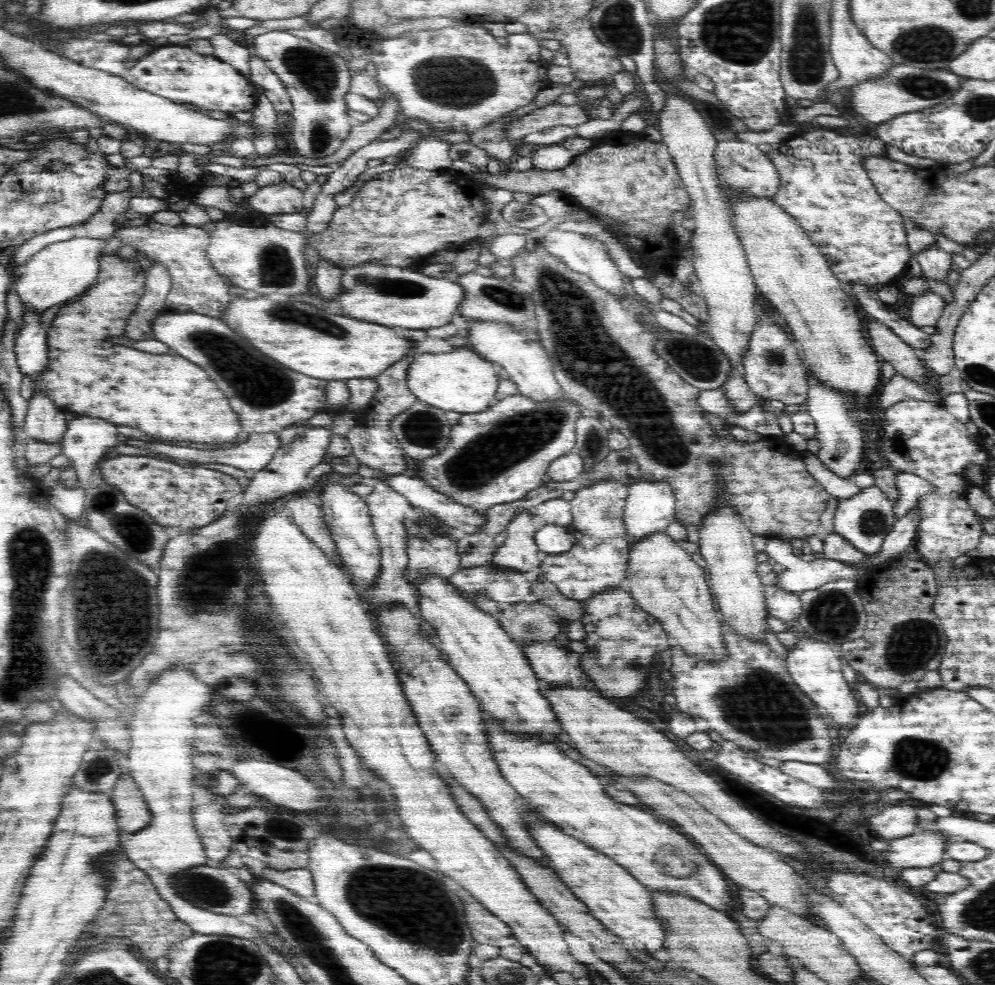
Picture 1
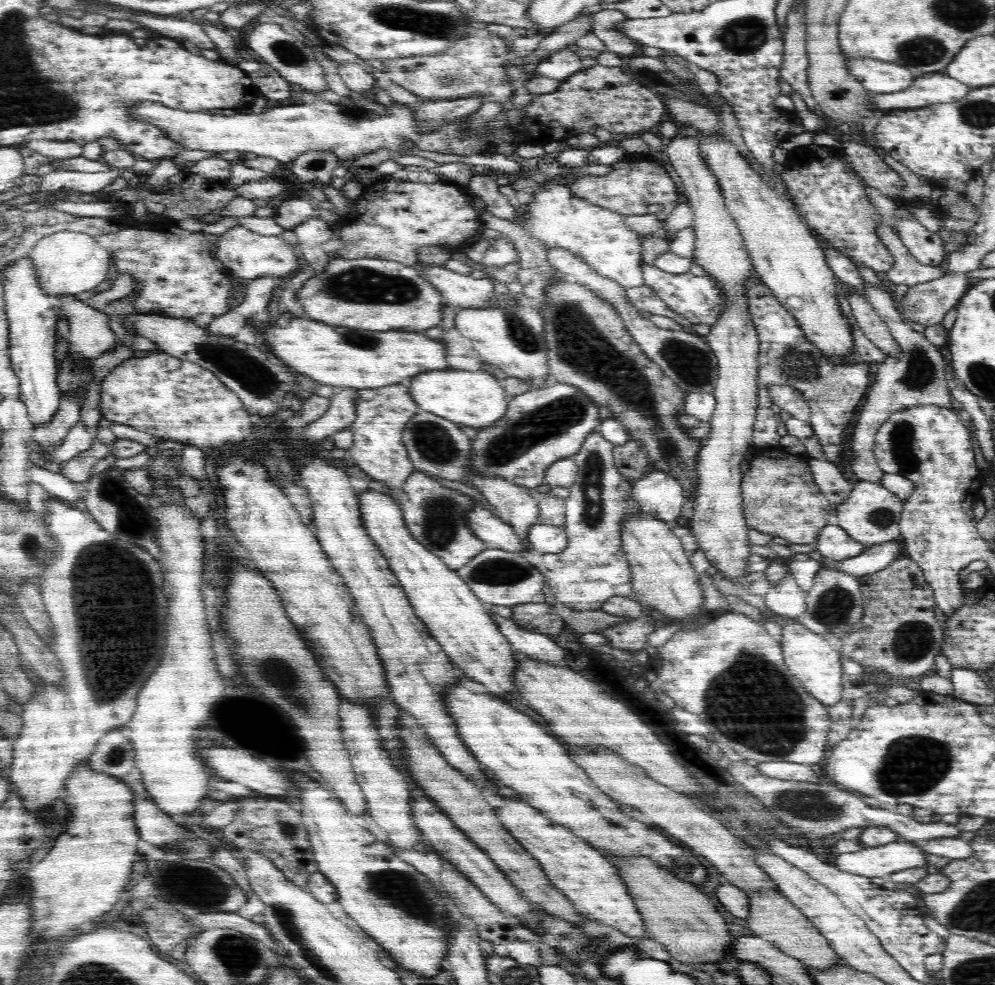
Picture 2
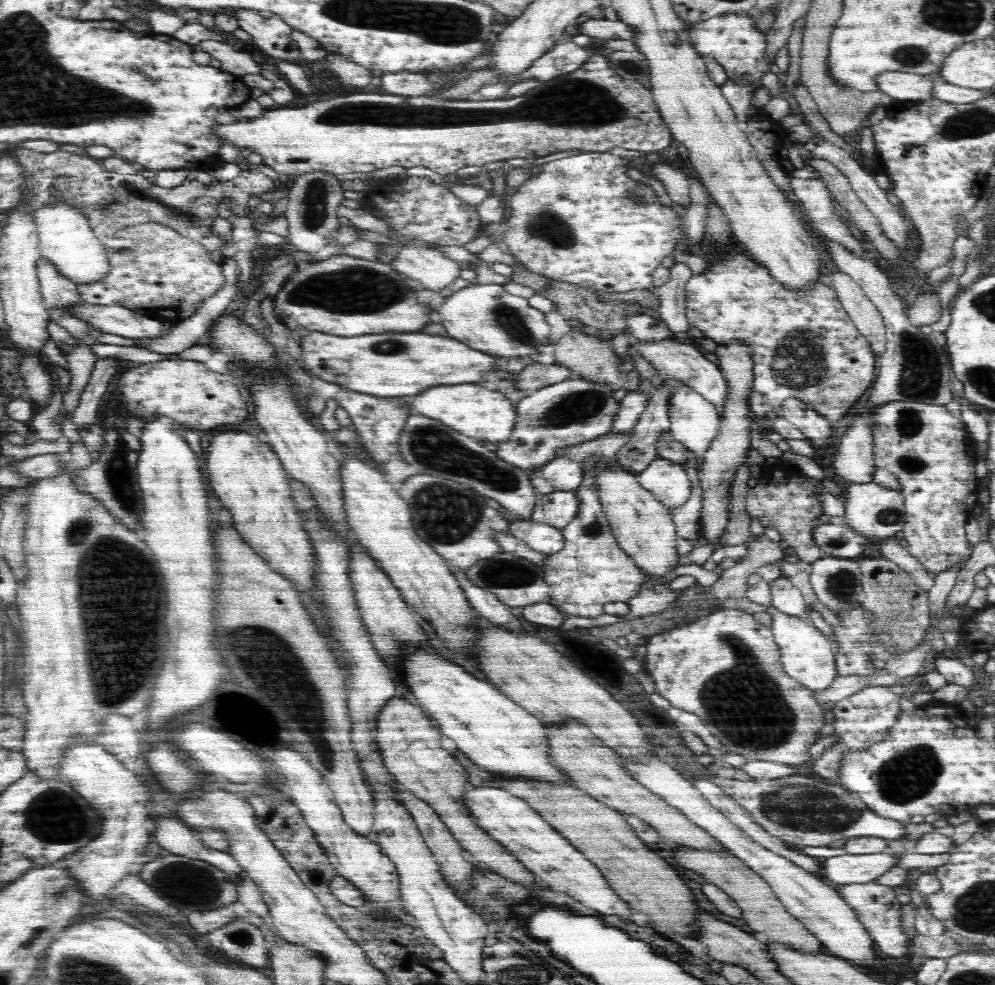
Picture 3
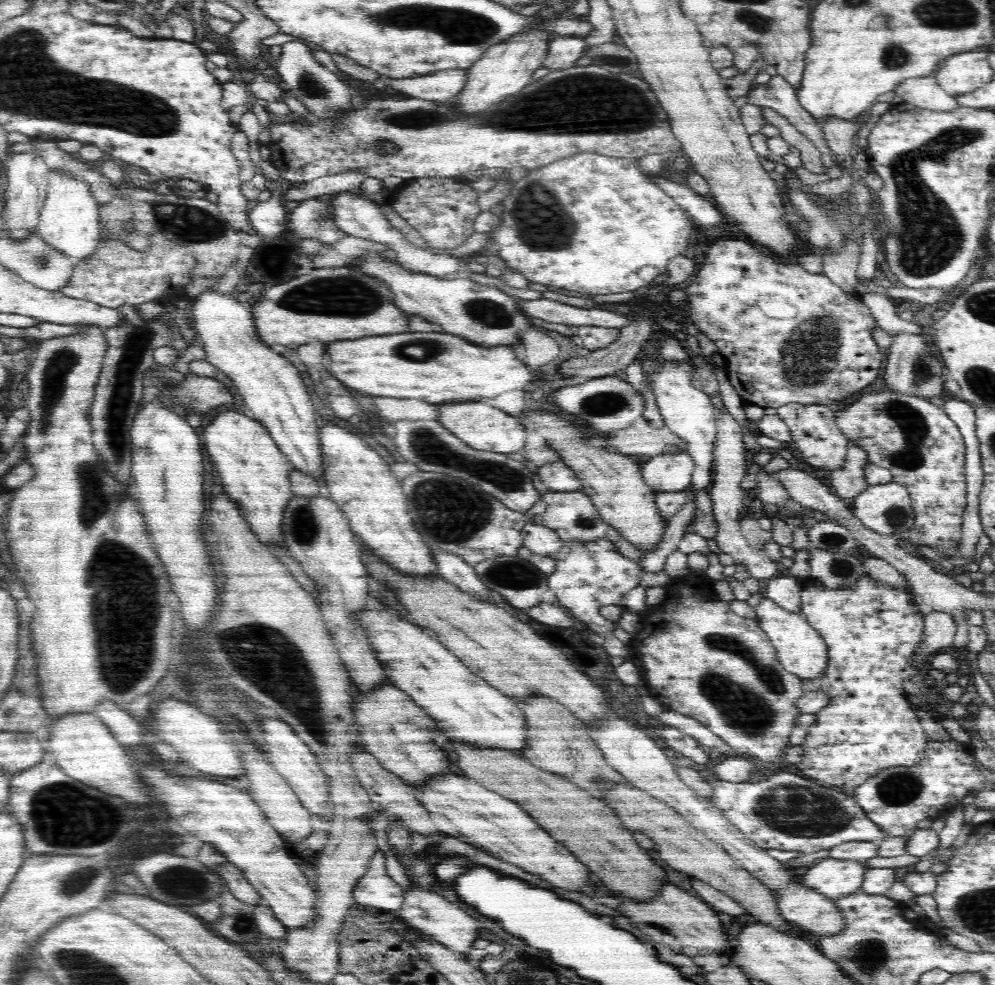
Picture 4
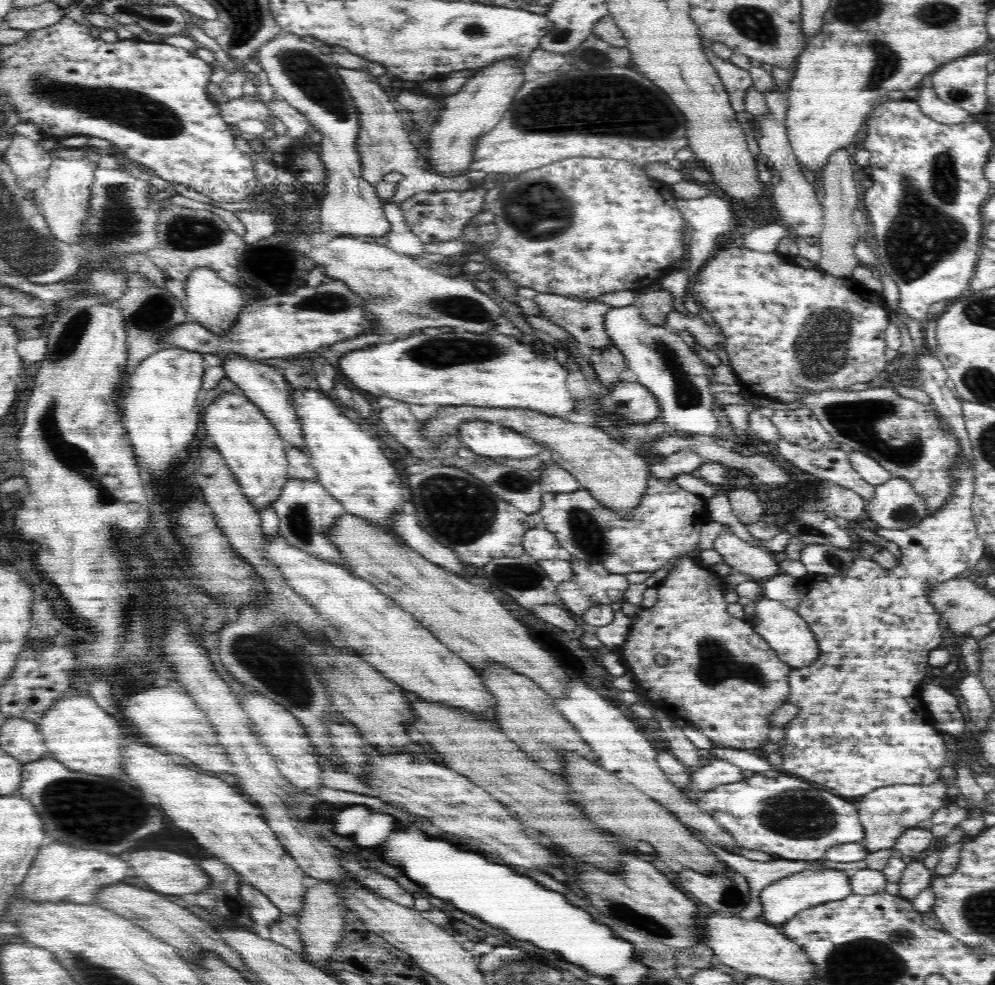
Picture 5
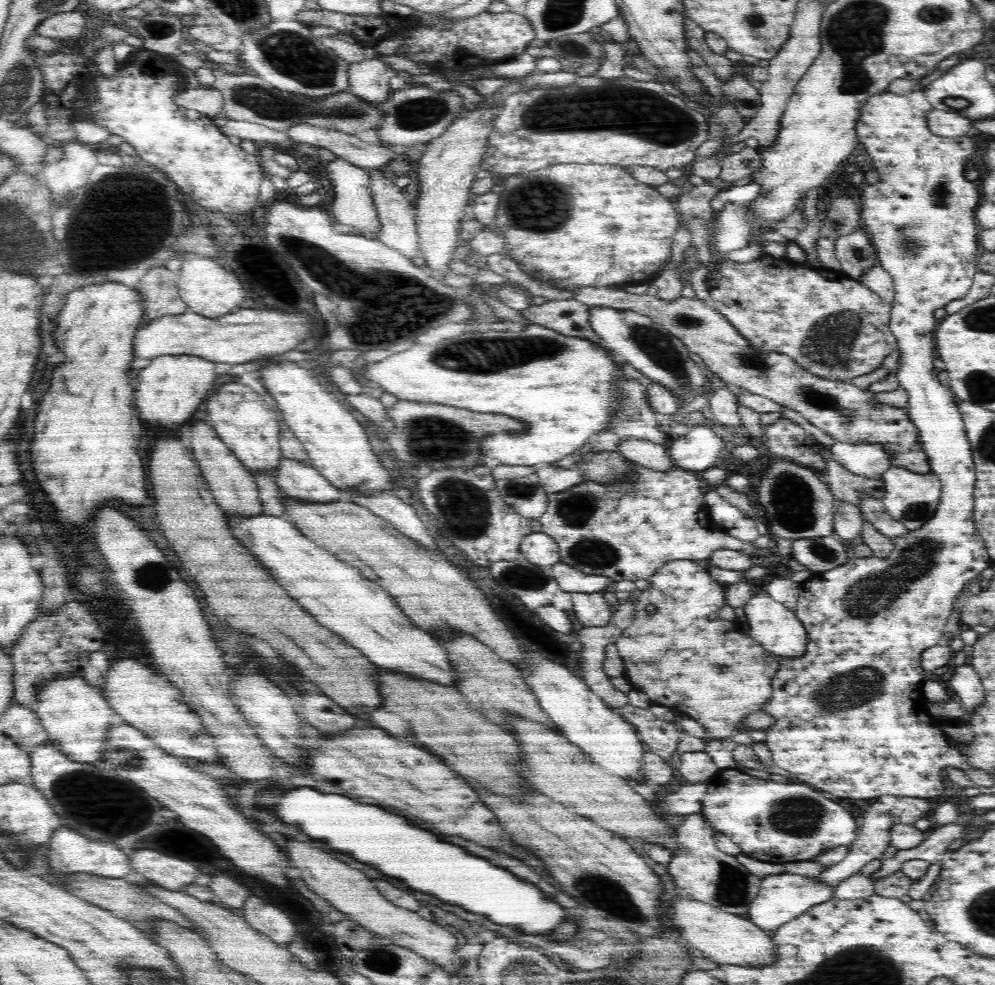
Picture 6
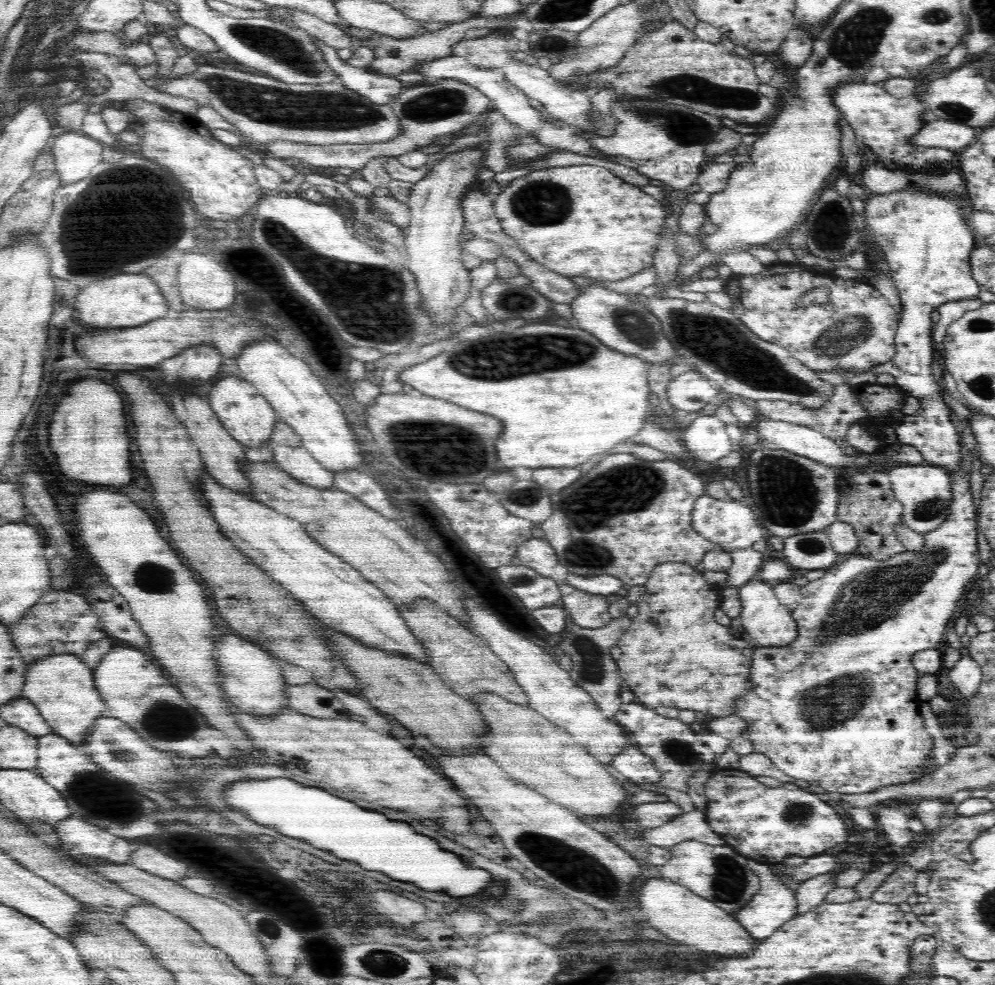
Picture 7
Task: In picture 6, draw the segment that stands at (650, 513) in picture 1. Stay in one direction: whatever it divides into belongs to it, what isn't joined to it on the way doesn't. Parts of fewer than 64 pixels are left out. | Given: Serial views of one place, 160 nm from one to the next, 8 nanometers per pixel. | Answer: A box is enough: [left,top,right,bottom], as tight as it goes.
[667,424,726,473]

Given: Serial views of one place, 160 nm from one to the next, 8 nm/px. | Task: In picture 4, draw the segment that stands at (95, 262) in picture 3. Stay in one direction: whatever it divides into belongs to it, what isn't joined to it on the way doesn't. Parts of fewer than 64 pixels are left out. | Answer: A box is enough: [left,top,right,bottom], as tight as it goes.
[36,171,102,262]

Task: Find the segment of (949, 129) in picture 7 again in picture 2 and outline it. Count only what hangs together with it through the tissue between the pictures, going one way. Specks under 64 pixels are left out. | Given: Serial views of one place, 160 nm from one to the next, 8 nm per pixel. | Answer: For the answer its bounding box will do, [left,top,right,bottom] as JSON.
[845,58,916,94]

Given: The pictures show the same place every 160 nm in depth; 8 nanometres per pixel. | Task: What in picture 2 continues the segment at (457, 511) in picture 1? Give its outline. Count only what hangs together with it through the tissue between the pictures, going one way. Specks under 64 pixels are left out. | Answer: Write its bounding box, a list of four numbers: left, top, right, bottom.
[468,505,526,553]

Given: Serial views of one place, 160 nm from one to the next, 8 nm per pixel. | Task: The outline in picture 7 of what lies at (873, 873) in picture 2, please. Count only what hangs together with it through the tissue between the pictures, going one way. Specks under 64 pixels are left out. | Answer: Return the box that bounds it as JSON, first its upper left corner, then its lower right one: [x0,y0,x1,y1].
[732,859,797,942]

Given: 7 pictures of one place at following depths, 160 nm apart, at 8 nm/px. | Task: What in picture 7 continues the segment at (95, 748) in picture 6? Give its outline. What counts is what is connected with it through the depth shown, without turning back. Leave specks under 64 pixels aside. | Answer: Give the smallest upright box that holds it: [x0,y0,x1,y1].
[21,654,107,742]

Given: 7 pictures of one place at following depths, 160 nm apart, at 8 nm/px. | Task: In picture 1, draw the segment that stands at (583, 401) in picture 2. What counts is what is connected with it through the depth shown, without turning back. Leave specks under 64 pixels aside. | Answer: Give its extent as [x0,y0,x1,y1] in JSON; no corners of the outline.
[416,393,582,516]

